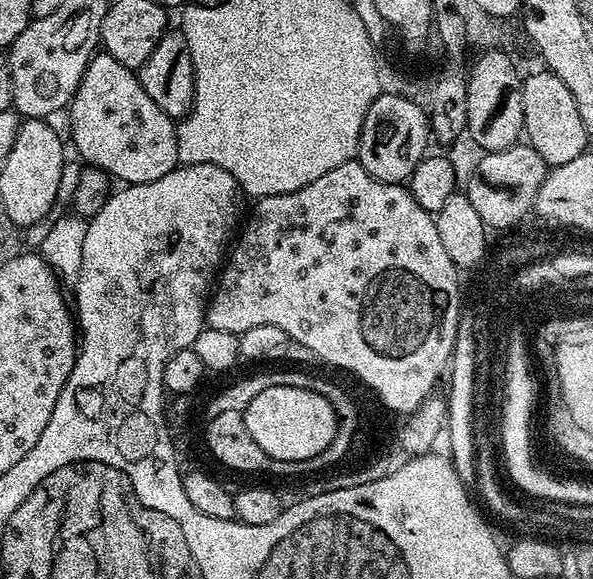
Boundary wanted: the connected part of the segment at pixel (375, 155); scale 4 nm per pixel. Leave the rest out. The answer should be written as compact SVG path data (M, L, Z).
M381 92L378 98L374 98L370 110L366 110L366 122L362 122L360 141L355 154L355 159L359 160L366 174L391 184L404 184L412 177L414 170L429 151L428 144L430 145L429 113L423 107L420 109L420 106L417 101L399 97L398 94Z

